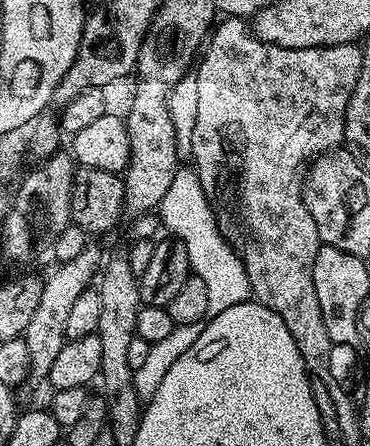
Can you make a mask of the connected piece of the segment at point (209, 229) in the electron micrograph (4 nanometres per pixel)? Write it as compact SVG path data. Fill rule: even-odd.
M179 167L176 178L172 178L172 186L168 186L168 194L164 194L162 199L160 217L165 231L181 242L184 250L188 250L193 275L204 278L204 286L208 286L208 317L220 314L220 310L228 310L228 306L236 306L251 299L250 279L242 259L222 235L214 216L214 207L204 194L198 173L193 167Z

